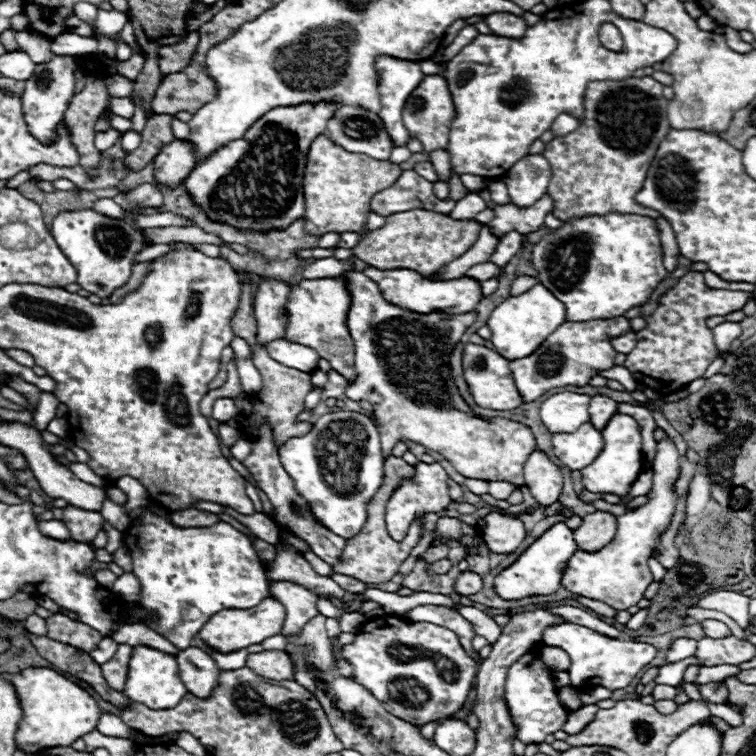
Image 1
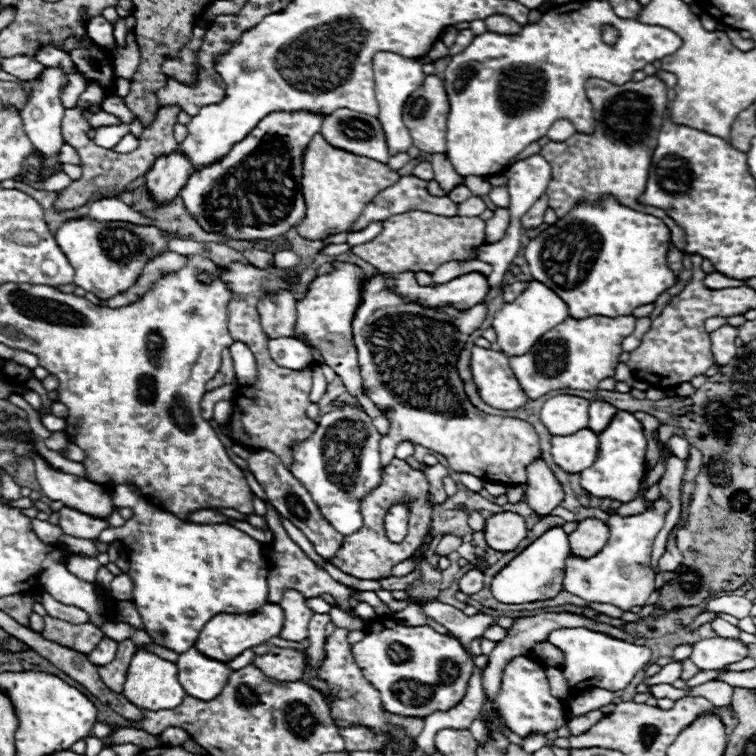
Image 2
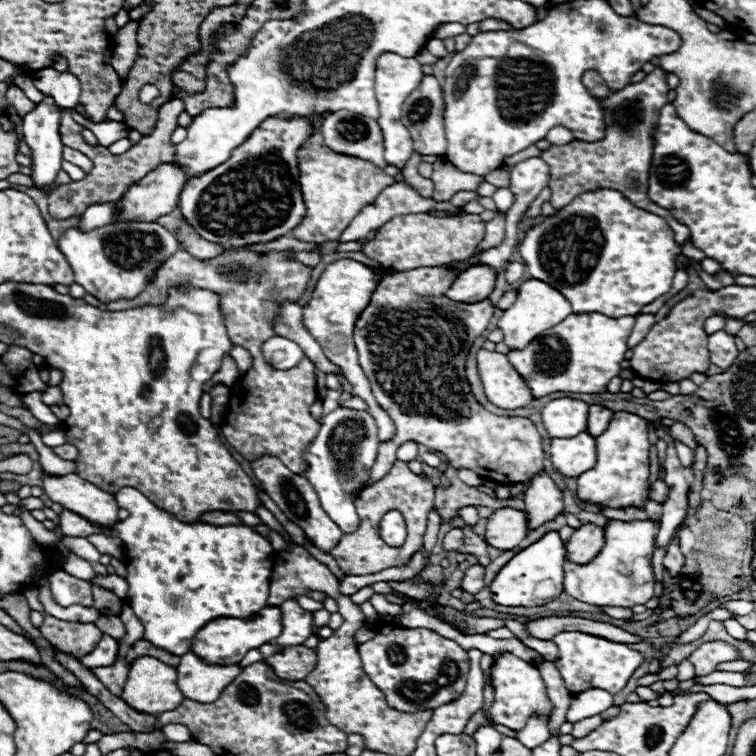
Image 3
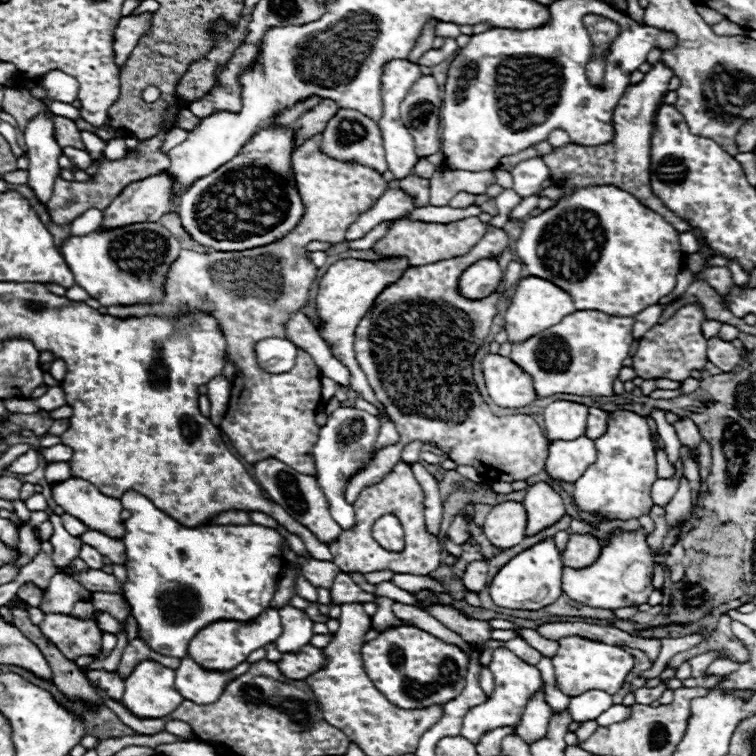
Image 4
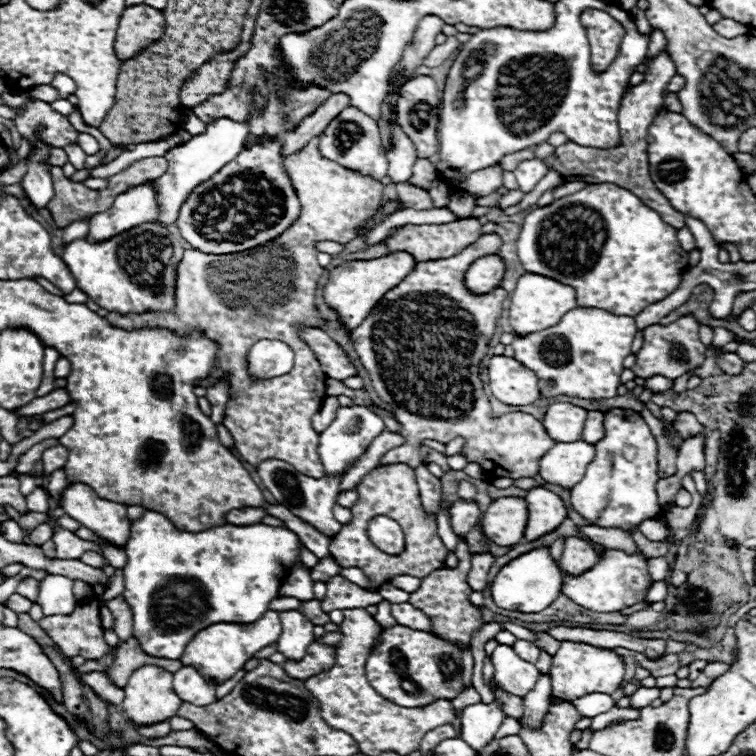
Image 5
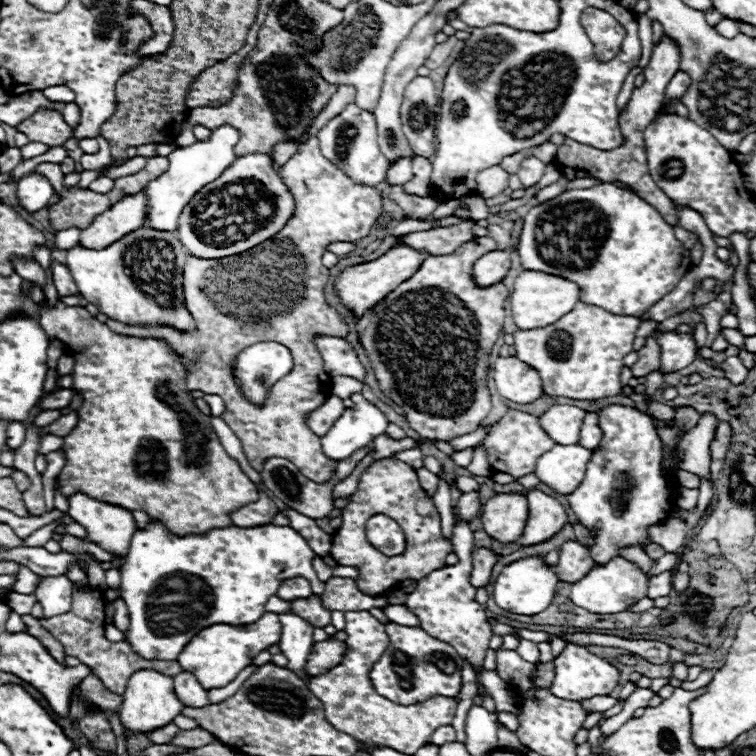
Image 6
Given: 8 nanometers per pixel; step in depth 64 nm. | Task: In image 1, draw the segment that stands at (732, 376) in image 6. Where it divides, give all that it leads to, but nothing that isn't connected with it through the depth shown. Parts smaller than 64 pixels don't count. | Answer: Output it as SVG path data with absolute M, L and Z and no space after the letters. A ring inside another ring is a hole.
M724 322L720 326L716 326L712 330L714 334L714 344L718 354L726 354L730 350L732 340L736 340L740 336L740 324L738 322Z

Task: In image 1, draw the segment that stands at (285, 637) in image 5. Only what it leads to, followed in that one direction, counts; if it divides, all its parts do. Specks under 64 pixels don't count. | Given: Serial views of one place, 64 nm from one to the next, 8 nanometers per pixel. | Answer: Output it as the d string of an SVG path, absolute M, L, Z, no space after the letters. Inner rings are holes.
M278 582L270 586L270 592L276 596L276 600L282 602L286 610L282 636L300 634L304 624L318 614L316 610L318 596L312 594L310 590L304 590L302 586L296 586L290 582Z

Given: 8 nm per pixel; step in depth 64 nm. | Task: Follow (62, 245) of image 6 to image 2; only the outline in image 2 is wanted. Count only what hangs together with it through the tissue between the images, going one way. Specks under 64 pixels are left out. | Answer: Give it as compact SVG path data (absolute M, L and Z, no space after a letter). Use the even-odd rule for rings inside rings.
M102 198L90 204L88 216L98 222L112 222L112 220L126 220L132 224L152 224L152 218L146 218L132 208L128 208L122 200L118 198Z

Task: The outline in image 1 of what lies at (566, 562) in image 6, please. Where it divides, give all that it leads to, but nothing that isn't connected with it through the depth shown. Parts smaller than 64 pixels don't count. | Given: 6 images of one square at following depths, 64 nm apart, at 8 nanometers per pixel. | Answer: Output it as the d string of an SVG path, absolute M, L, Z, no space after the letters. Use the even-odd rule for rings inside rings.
M594 512L582 518L582 524L574 530L578 550L596 552L604 548L616 534L616 518L608 512Z

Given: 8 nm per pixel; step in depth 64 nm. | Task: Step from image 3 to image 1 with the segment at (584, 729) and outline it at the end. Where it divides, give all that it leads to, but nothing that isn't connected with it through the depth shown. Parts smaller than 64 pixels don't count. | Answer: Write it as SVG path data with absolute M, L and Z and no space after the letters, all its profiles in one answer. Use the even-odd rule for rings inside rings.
M584 706L584 708L576 710L576 712L570 712L562 730L568 732L568 734L576 734L576 732L584 730L588 726L588 722L594 720L596 712L598 712L598 706Z

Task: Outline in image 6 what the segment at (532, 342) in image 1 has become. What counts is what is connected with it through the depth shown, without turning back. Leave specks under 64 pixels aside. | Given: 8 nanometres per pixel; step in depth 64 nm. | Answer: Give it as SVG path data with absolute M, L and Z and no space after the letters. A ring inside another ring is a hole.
M522 270L520 276L514 280L514 288L510 292L512 304L512 318L520 330L548 326L568 314L576 302L580 300L580 288L576 282L568 282L566 278L546 274L540 270Z

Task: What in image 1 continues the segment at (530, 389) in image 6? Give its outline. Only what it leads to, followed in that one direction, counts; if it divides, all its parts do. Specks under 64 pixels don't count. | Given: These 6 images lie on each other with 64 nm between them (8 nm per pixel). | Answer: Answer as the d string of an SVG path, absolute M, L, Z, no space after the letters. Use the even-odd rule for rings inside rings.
M466 344L464 350L464 378L470 386L470 392L476 400L478 406L482 408L490 408L490 410L514 410L518 406L524 404L512 372L508 368L508 360L504 356L500 356L496 350L490 350L486 346L478 346L478 344Z

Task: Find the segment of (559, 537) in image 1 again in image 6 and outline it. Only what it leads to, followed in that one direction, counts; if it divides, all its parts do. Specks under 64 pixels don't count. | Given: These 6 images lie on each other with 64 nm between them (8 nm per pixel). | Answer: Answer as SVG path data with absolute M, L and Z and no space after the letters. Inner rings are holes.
M532 556L532 558L522 558L518 562L512 562L510 566L506 566L494 582L492 596L502 610L508 610L512 614L532 616L532 614L540 614L542 610L546 610L546 606L552 602L552 598L556 594L556 586L558 586L558 578L556 578L554 570L544 566L542 558Z

